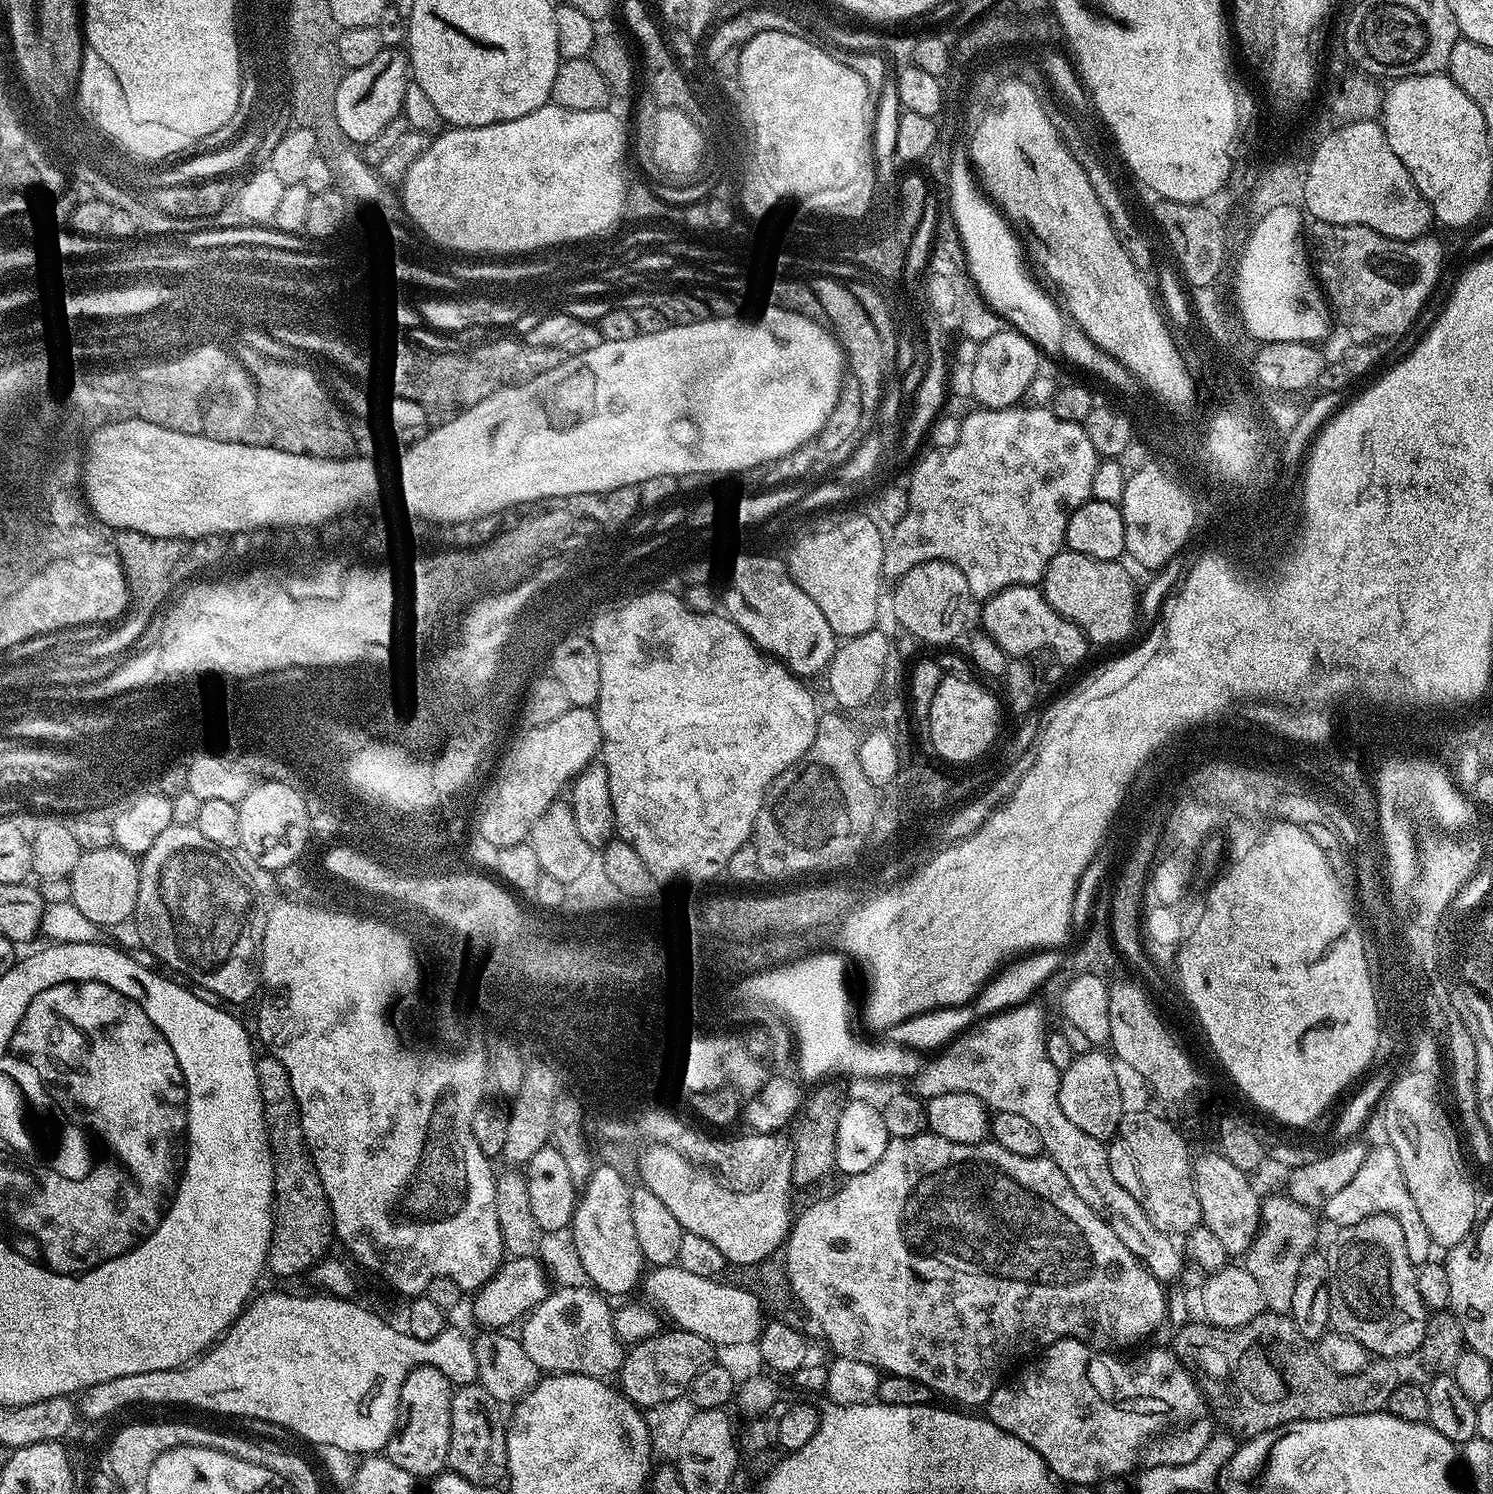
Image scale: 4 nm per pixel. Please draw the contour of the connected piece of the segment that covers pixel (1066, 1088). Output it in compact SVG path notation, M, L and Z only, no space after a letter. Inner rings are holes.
M1093 1050L1079 1053L1076 1061L1065 1072L1060 1073L1058 1102L1062 1106L1062 1114L1066 1114L1066 1118L1070 1118L1070 1122L1074 1122L1078 1130L1082 1130L1082 1134L1090 1134L1090 1138L1108 1142L1115 1137L1120 1120L1125 1114L1126 1105L1124 1096L1120 1093L1117 1065L1113 1057L1105 1052Z

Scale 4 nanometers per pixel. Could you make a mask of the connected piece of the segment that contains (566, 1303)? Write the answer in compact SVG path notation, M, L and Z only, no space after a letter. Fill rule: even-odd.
M585 1286L582 1288L557 1287L555 1290L549 1291L545 1300L537 1305L537 1307L528 1313L528 1315L524 1316L522 1323L519 1325L519 1328L521 1328L520 1332L518 1331L518 1339L521 1346L523 1346L526 1350L526 1354L530 1354L530 1358L534 1362L534 1366L538 1366L541 1373L544 1374L559 1374L562 1376L595 1376L597 1378L615 1377L617 1373L619 1373L621 1366L624 1365L626 1348L625 1345L620 1343L619 1338L614 1334L614 1322L612 1321L614 1308L613 1305L610 1306L607 1303L611 1304L603 1295L601 1295L601 1293L597 1292L596 1289L591 1286Z

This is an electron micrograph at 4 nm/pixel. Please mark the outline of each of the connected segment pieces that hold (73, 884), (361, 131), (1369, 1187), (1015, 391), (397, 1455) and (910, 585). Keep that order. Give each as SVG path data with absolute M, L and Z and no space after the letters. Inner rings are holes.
M115 846L102 850L81 851L78 866L70 877L71 902L97 926L131 921L138 902L138 878L140 866L131 852L123 852Z
M383 48L366 66L345 71L335 98L335 112L340 119L342 134L357 146L368 146L395 116L404 110L404 95L410 82L408 57L400 48Z
M1386 1142L1381 1143L1381 1148L1373 1147L1369 1151L1354 1179L1324 1204L1323 1215L1330 1223L1336 1224L1337 1229L1354 1226L1354 1222L1362 1222L1371 1216L1393 1216L1398 1226L1402 1226L1402 1234L1406 1234L1406 1254L1410 1254L1412 1264L1425 1264L1433 1255L1430 1230L1426 1230L1422 1214L1418 1214L1418 1206L1414 1206L1414 1198L1410 1198L1410 1190L1406 1190L1406 1178L1402 1178L1402 1166L1398 1166L1398 1154L1394 1154Z
M1002 330L994 338L979 345L974 362L973 390L980 406L985 408L1010 408L1019 405L1028 395L1028 387L1042 363L1042 352L1022 333Z
M419 1364L406 1378L400 1395L400 1409L396 1419L396 1430L388 1440L386 1455L394 1466L402 1466L411 1476L417 1478L435 1478L448 1468L448 1451L450 1450L450 1406L454 1385L448 1381L446 1374L434 1366Z
M931 560L914 566L907 574L895 581L896 589L892 592L892 616L912 636L925 640L928 644L948 644L964 632L964 623L968 620L968 603L974 597L970 586L966 586L966 574L948 560Z

